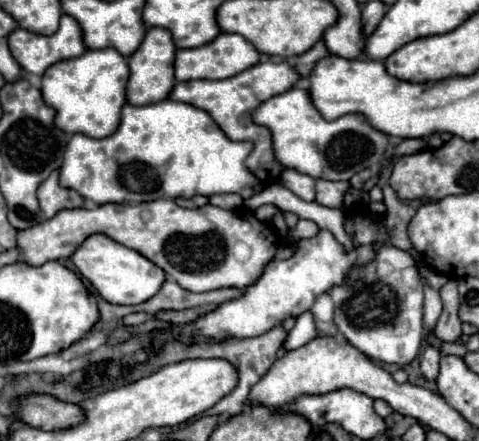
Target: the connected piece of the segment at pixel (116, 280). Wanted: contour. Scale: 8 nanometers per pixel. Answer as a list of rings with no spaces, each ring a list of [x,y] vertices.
[[[94,234],[72,254],[72,262],[78,268],[78,272],[88,278],[94,288],[100,292],[100,296],[112,304],[140,304],[150,300],[160,286],[164,284],[164,270],[138,254],[136,250],[128,250],[126,246],[120,246],[118,242],[112,242],[110,238],[104,238],[104,234]]]

